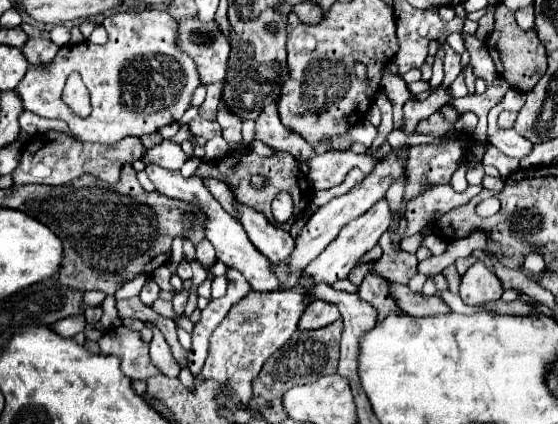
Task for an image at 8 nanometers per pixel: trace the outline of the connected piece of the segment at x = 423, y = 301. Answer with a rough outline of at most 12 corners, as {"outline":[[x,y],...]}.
{"outline":[[389,283],[389,293],[403,311],[427,317],[449,311],[437,295],[413,293]]}

